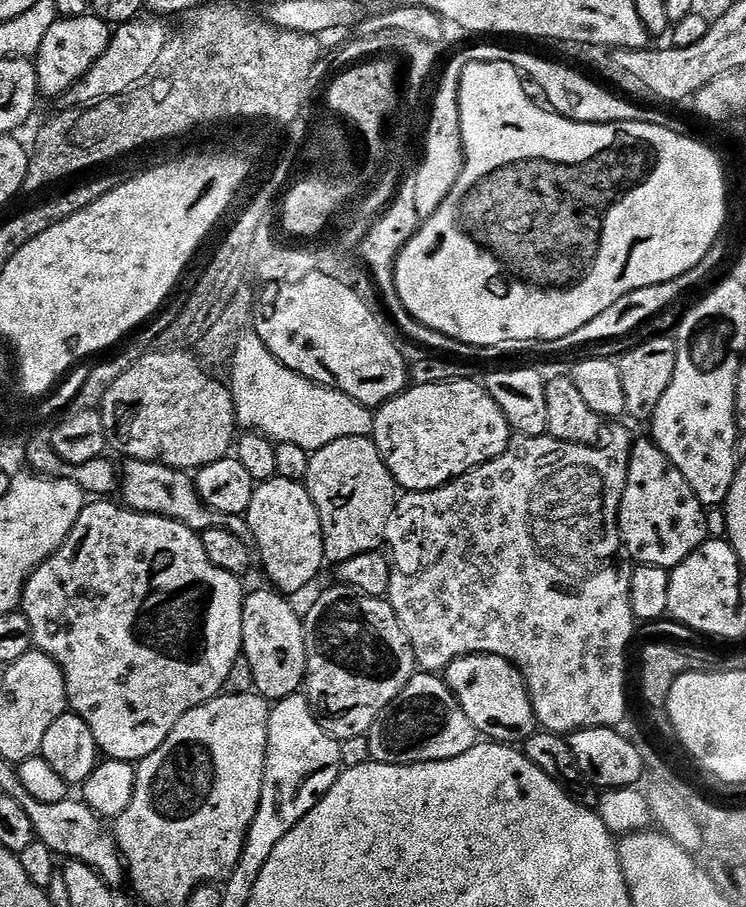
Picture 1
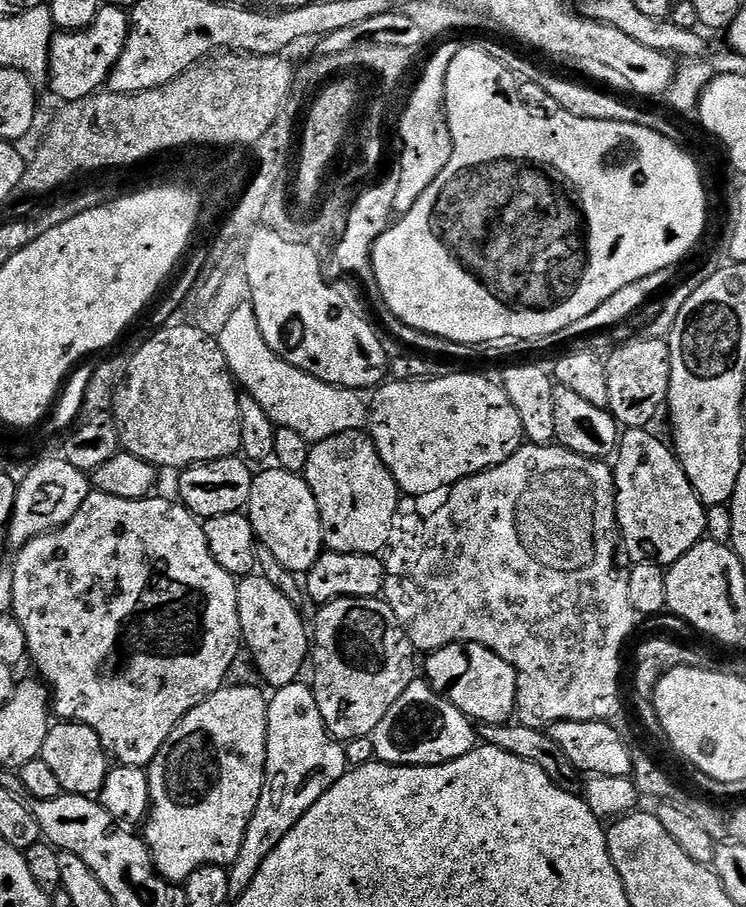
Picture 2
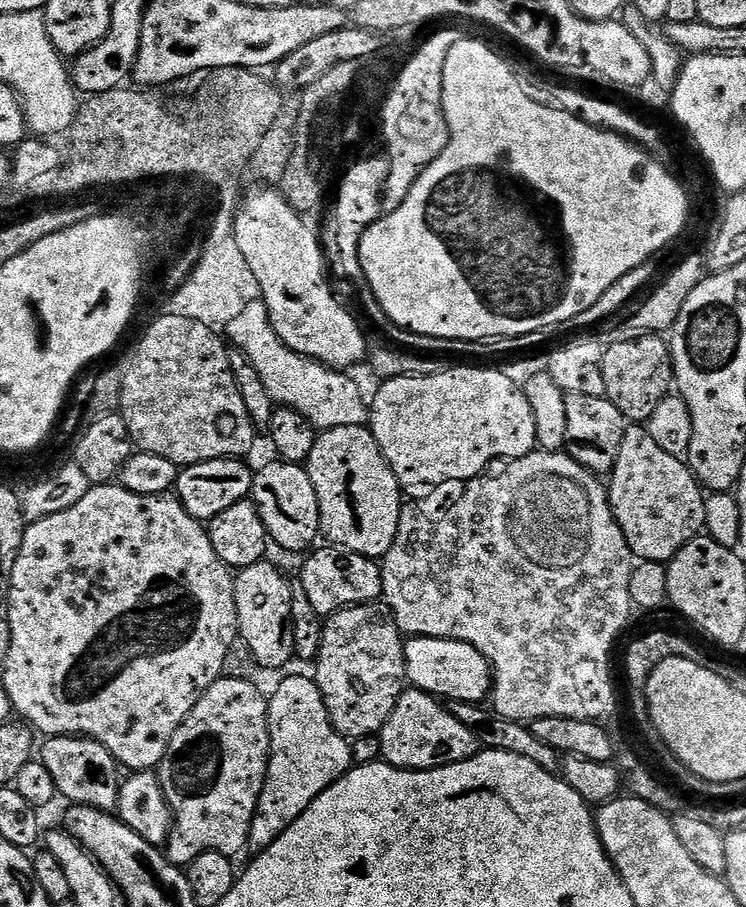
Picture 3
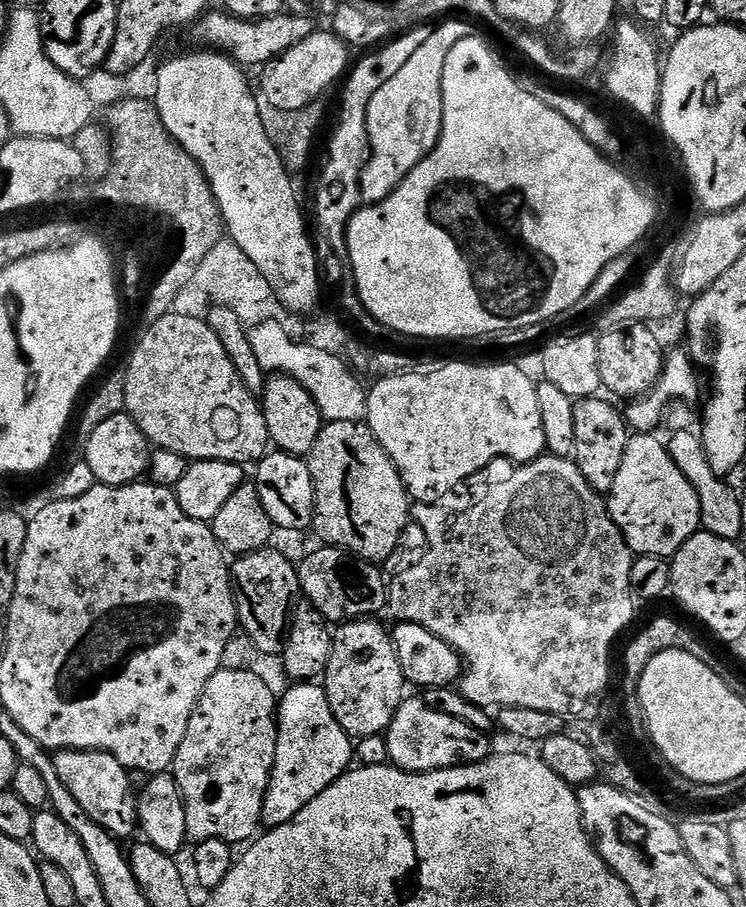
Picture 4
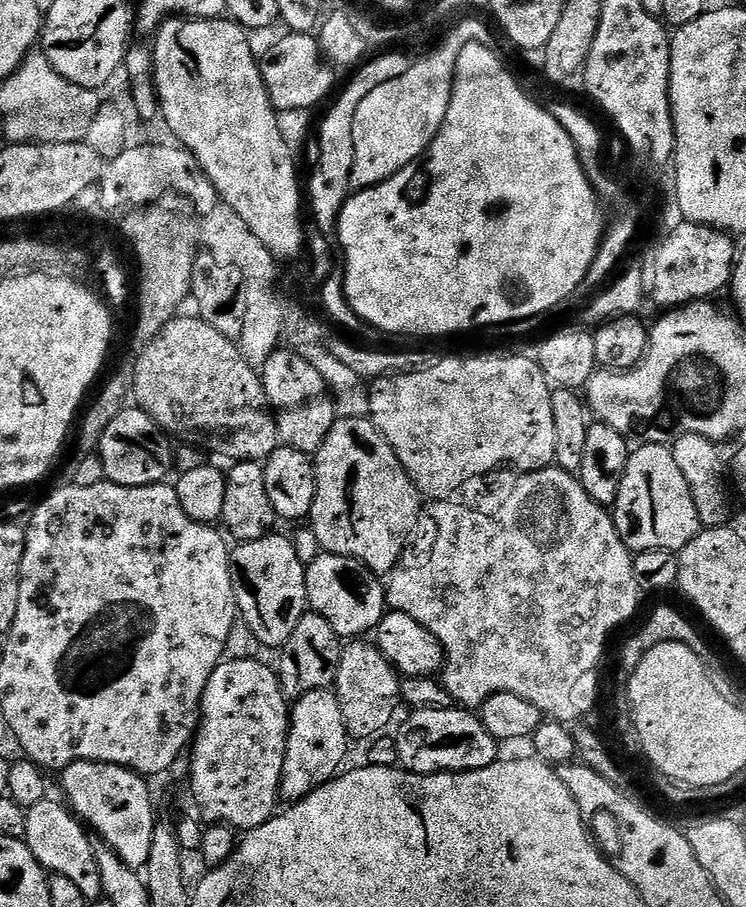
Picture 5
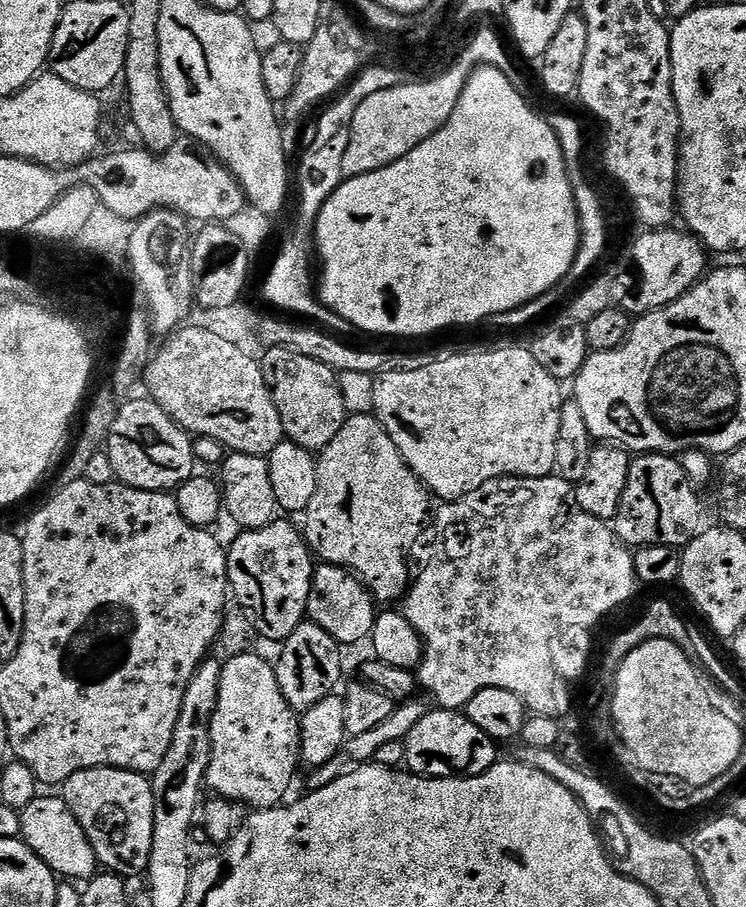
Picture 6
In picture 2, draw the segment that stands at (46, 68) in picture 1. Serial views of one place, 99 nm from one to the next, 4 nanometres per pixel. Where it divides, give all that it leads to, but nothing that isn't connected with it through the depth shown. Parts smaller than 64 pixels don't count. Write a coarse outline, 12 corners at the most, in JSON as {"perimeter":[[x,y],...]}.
{"perimeter":[[129,13],[53,35],[46,84],[60,102],[97,95],[122,58]]}

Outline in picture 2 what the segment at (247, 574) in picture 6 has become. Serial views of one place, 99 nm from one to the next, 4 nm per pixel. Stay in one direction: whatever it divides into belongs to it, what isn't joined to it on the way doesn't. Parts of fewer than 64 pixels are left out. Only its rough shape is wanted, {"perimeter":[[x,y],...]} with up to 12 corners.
{"perimeter":[[259,574],[236,589],[242,644],[272,690],[297,683],[310,628]]}

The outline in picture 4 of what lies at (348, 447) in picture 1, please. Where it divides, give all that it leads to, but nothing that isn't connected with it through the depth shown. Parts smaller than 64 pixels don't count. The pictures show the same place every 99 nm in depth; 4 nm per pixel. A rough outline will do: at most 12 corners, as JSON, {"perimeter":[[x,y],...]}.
{"perimeter":[[364,422],[306,457],[325,545],[381,562],[410,497]]}

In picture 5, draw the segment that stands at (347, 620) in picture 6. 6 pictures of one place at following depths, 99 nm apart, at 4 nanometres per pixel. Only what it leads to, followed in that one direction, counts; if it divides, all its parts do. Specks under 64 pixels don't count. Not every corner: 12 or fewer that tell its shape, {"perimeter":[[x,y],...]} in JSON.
{"perimeter":[[333,552],[304,569],[309,609],[338,637],[375,633],[381,577]]}

